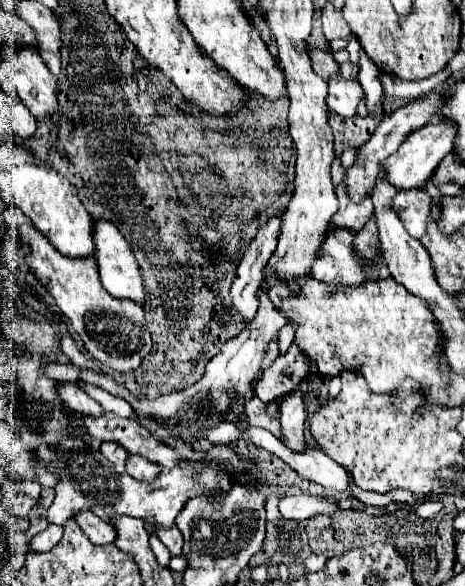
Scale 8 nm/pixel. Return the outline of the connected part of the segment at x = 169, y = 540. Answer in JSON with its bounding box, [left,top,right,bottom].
[158,526,182,556]

